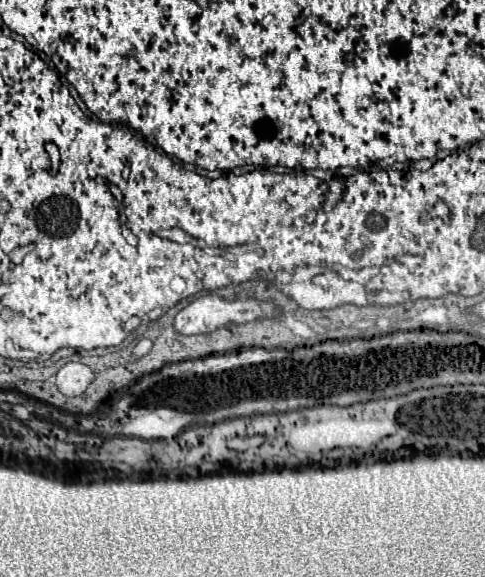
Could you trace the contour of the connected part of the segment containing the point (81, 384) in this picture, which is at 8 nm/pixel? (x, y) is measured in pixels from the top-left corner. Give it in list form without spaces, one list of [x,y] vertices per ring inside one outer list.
[[[73,361],[73,363],[67,363],[67,365],[63,365],[59,369],[59,373],[57,373],[57,387],[59,387],[59,391],[63,395],[77,397],[89,387],[89,383],[93,379],[95,379],[93,371],[87,365]]]

